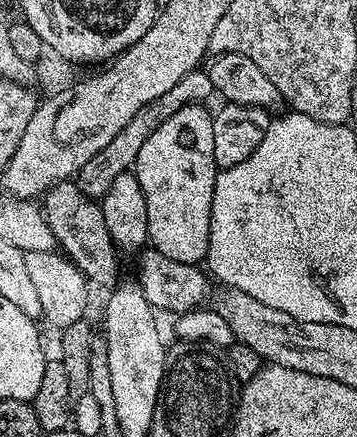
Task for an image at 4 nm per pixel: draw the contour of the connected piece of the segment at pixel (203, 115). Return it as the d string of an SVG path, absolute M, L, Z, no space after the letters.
M205 104L184 106L171 116L171 120L163 120L163 124L147 136L147 144L139 148L135 167L139 188L143 188L147 200L147 232L152 249L163 252L163 256L171 260L179 260L179 264L192 266L204 263L209 257L212 194L219 173L215 164L213 114L209 108Z

